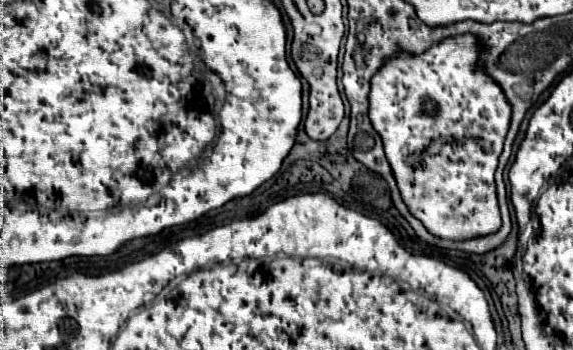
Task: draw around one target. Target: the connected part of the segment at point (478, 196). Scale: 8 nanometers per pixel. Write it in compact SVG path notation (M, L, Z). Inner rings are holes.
M473 33L447 37L419 55L395 53L383 61L379 73L371 79L369 119L383 139L401 199L431 235L449 241L487 237L501 227L493 175L511 123L511 105L499 83L477 65L481 51L479 37Z

